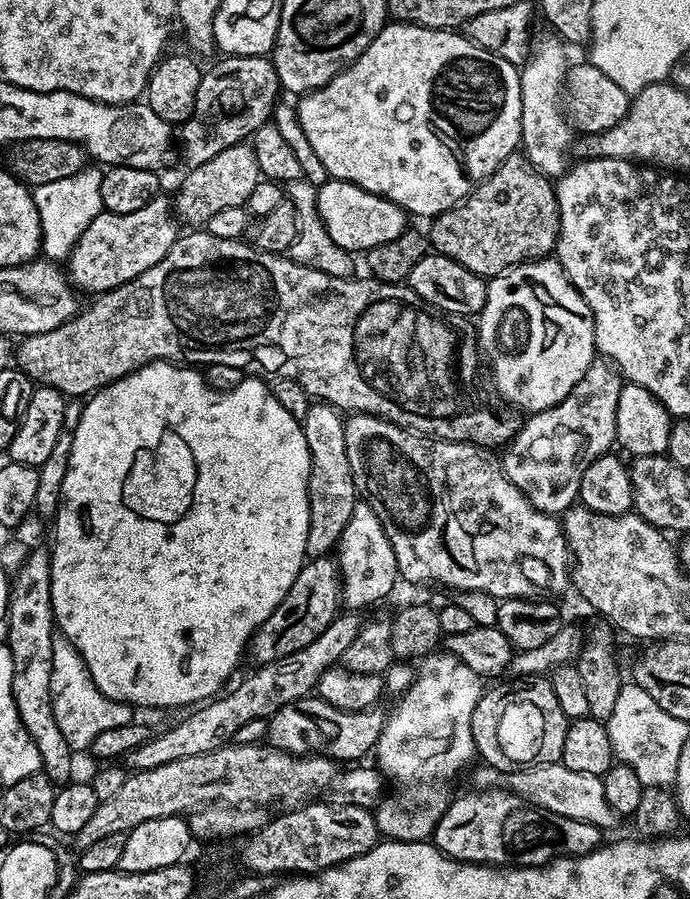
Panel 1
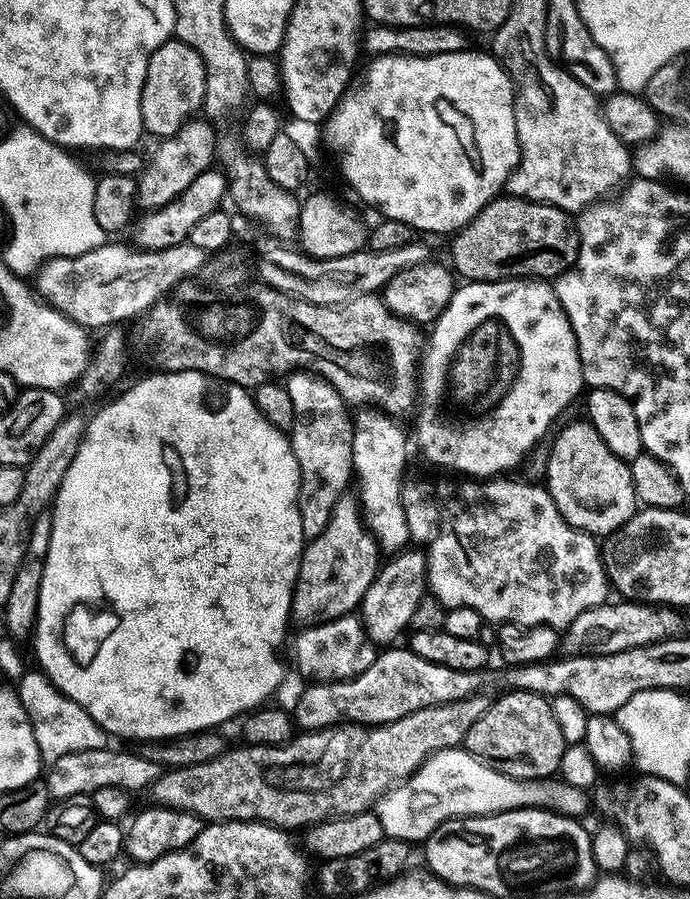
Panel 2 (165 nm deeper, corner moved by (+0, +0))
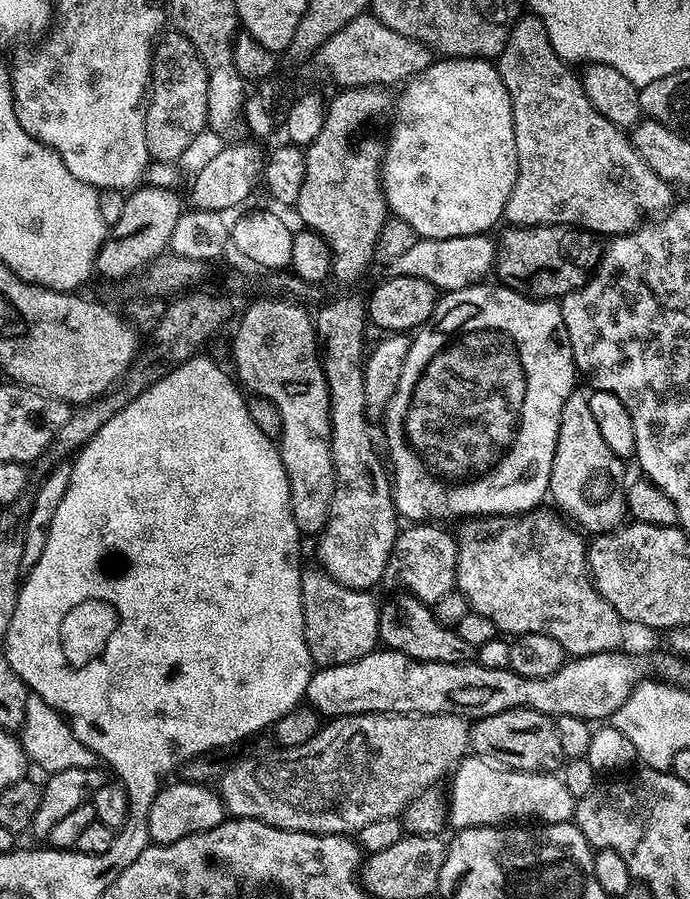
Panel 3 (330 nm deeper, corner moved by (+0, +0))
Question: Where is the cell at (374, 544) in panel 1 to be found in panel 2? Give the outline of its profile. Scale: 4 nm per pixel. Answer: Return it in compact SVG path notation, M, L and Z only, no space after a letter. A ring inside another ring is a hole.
M364 406L352 421L352 470L355 483L360 483L358 503L364 524L384 554L395 554L410 544L408 523L400 501L404 463L408 460L408 440L397 421L379 408Z

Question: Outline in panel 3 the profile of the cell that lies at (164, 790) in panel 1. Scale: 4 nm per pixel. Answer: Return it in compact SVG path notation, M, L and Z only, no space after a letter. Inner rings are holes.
M365 712L362 716L337 716L329 719L321 727L310 742L293 748L280 748L276 752L268 752L265 756L252 756L249 760L237 759L218 778L218 795L225 809L233 817L246 820L260 820L263 824L273 824L276 828L289 828L291 832L314 832L317 834L356 834L362 826L370 822L378 822L387 816L399 817L408 803L415 800L420 793L427 791L440 775L451 773L461 760L469 755L468 743L469 721L462 716L454 716L450 712L439 712L433 716L417 716L415 714L385 714L383 712Z

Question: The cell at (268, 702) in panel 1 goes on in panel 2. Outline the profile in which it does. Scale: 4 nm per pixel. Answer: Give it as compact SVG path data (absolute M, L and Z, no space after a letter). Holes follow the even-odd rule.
M115 746L107 748L99 748L98 750L78 750L78 754L62 754L62 758L51 761L52 768L46 772L46 783L53 801L65 800L71 796L87 796L94 790L102 790L102 786L118 786L125 788L127 792L139 794L140 791L151 789L153 780L158 775L158 766L154 762L150 762L150 758L142 758L139 750L132 752L119 752Z

